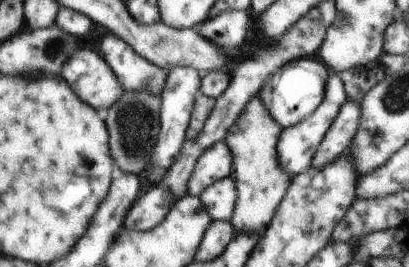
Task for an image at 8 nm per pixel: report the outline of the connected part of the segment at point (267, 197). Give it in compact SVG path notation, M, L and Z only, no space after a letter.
M259 95L253 96L242 108L225 142L232 152L233 168L230 177L237 189L237 200L230 218L237 233L262 235L273 218L279 203L286 196L292 176L281 166L277 143L283 128L272 119Z

